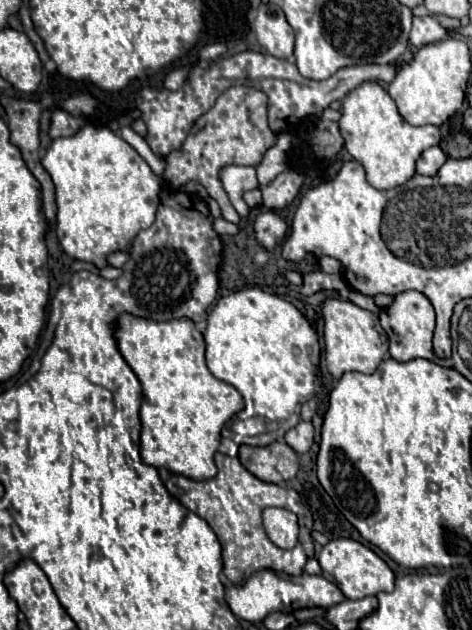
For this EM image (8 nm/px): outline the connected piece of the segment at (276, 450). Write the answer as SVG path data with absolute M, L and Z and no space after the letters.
M274 441L266 447L240 445L238 459L252 475L266 483L288 481L298 471L298 455L284 441Z

